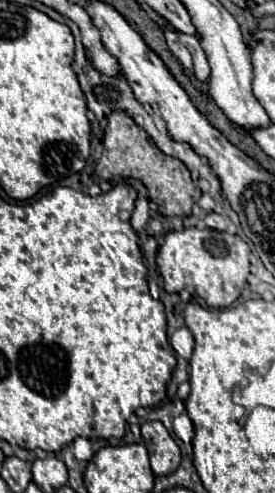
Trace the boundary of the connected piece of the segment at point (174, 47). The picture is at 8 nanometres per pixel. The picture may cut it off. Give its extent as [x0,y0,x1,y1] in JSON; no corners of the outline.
[164,30,194,70]

